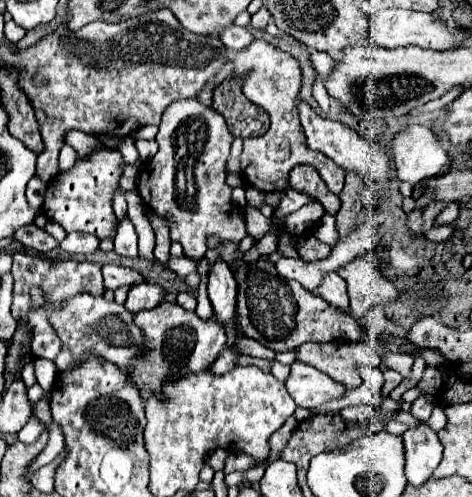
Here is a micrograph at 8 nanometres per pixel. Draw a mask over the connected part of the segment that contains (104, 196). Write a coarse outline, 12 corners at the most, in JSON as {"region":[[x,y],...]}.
{"region":[[101,149],[59,173],[43,201],[67,233],[115,237],[123,159]]}

